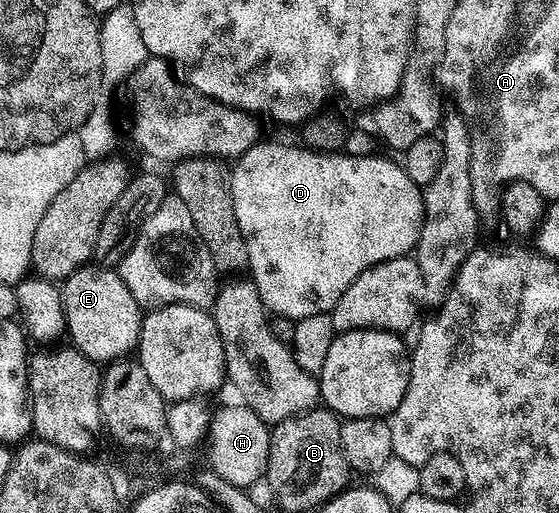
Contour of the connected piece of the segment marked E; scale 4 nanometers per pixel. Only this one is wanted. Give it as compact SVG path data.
M83 266L61 281L60 287L69 343L89 360L113 362L137 349L144 312L115 269Z

